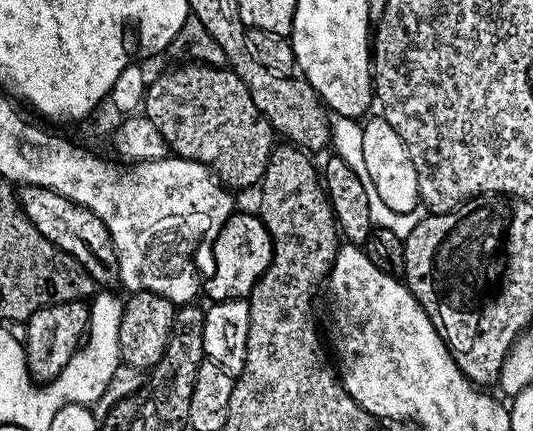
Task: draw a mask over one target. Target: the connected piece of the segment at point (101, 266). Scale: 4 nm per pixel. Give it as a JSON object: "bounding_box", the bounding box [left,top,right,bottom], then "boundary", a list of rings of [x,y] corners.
{"bounding_box":[19,185,118,288],"boundary":[[[22,185],[19,196],[23,200],[23,212],[27,220],[31,220],[31,224],[35,224],[35,228],[39,228],[39,232],[47,236],[47,240],[51,240],[51,244],[83,264],[98,287],[109,288],[114,285],[112,282],[118,281],[117,253],[103,220],[99,220],[95,212],[91,212],[86,206],[76,206],[71,200],[67,200],[67,196],[42,186]]]}

